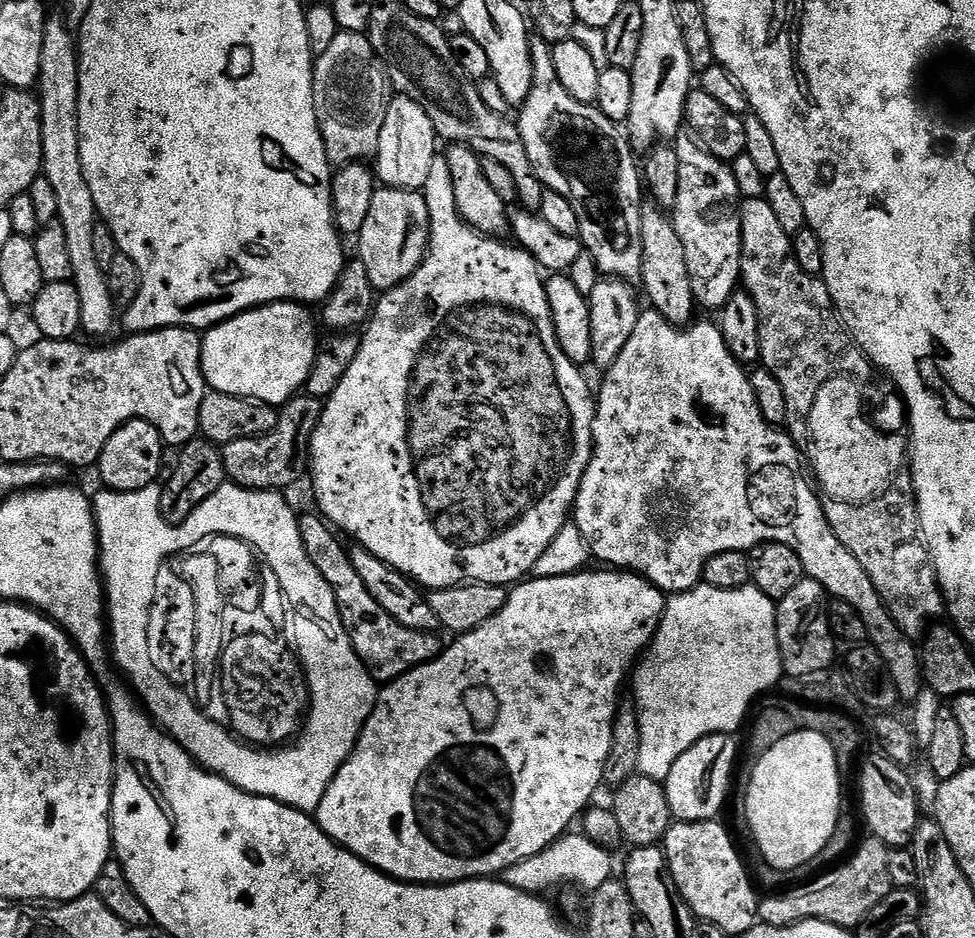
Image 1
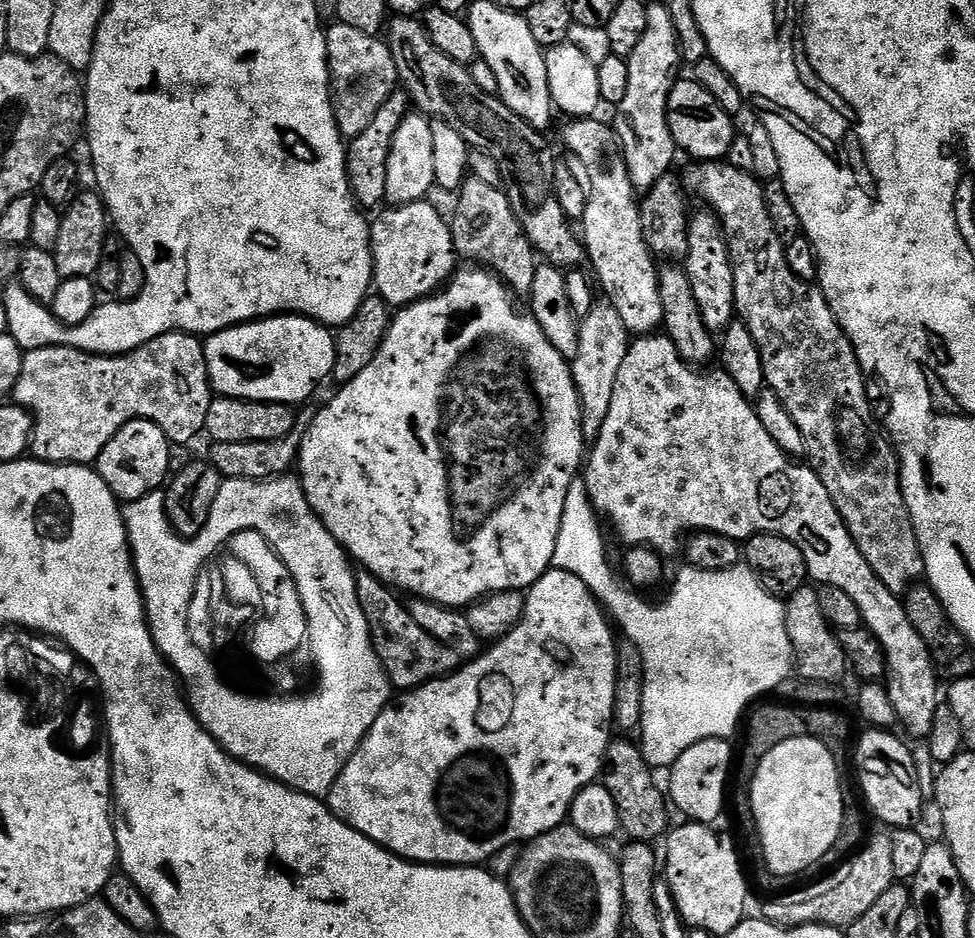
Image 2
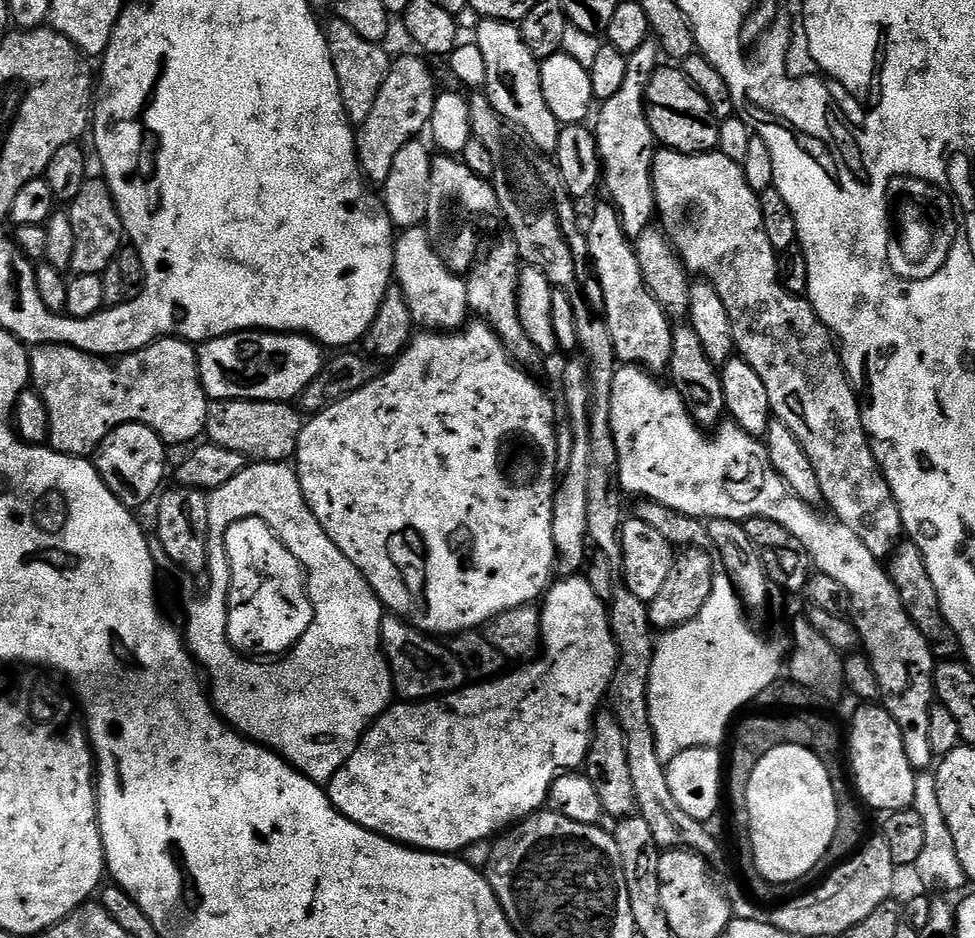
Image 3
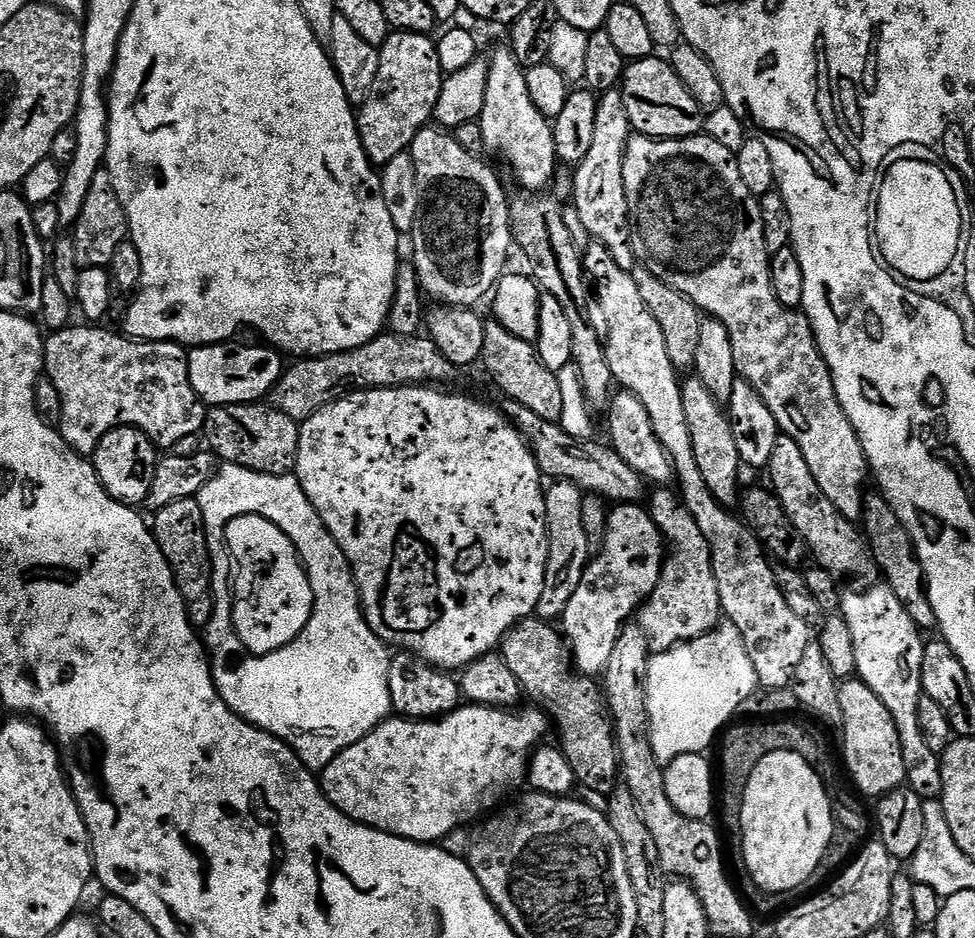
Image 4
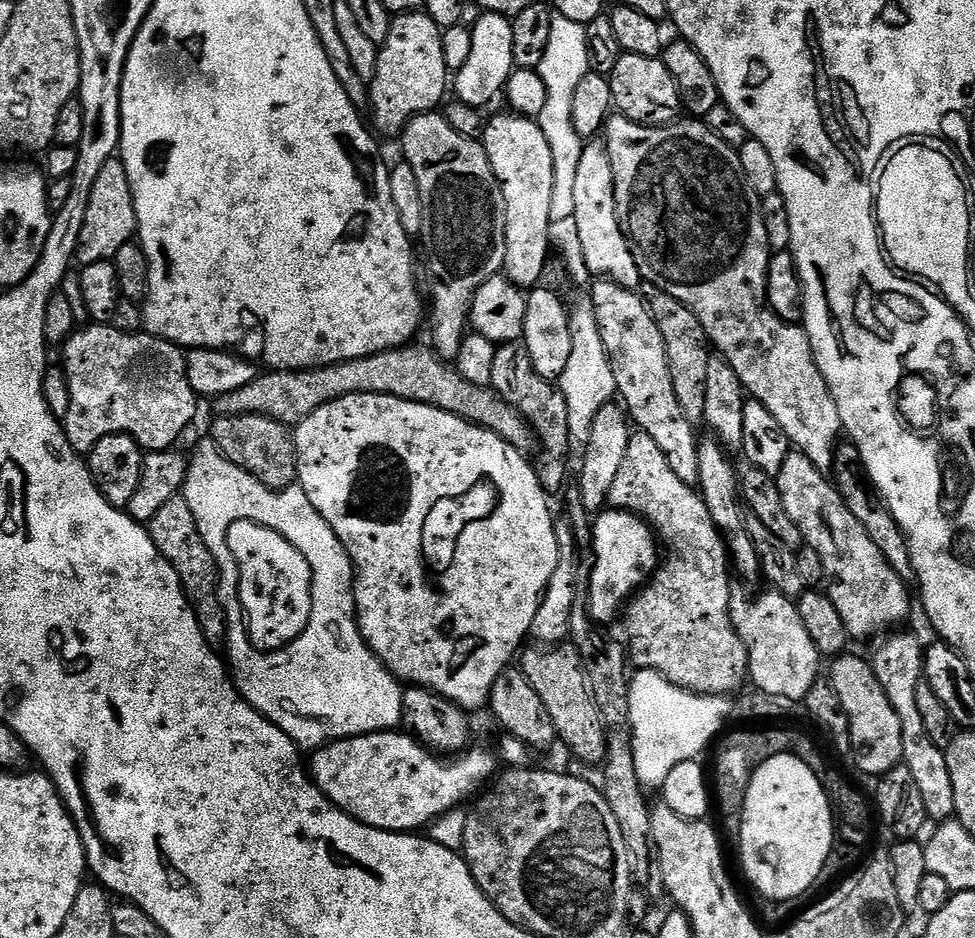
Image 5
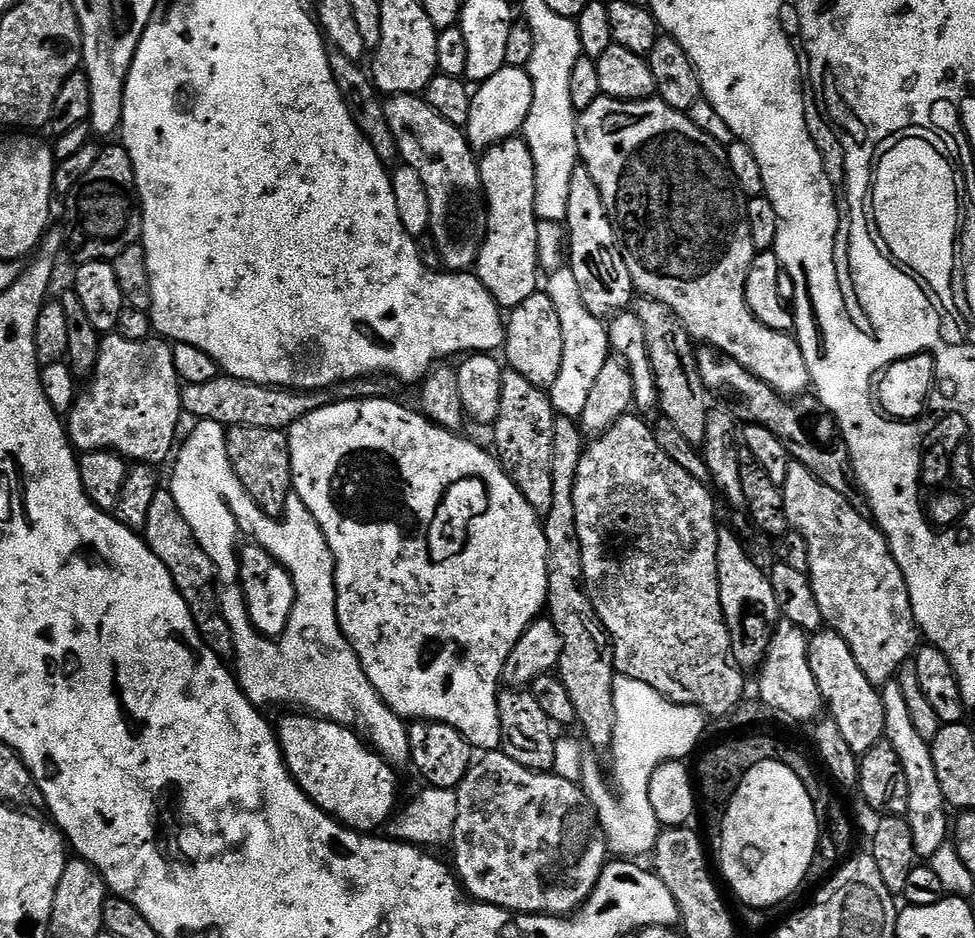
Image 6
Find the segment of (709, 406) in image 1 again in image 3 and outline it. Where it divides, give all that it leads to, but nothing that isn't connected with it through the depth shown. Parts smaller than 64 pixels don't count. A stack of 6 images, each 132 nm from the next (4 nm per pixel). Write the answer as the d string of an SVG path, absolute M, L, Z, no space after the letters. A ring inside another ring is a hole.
M626 364L617 367L614 374L614 386L610 390L610 426L614 430L614 446L618 446L618 474L620 475L620 486L625 493L628 492L635 498L643 498L653 500L662 506L670 506L670 510L678 510L687 516L699 516L701 520L707 522L709 520L735 520L743 522L750 518L770 518L774 522L778 522L782 526L786 526L786 530L790 530L790 534L794 534L794 538L798 538L798 542L802 542L802 546L808 551L808 556L812 559L815 571L822 574L830 574L830 578L834 578L837 582L842 582L842 586L848 592L848 602L851 611L854 613L854 623L860 633L863 651L866 653L868 663L871 664L874 674L876 675L876 683L880 685L880 694L882 697L883 707L888 709L888 713L894 718L894 722L898 722L898 730L902 730L902 746L906 746L906 758L910 758L910 766L917 770L928 770L933 767L934 757L930 750L930 710L934 703L934 689L932 686L932 674L934 671L934 657L932 651L928 649L928 643L922 638L922 634L914 626L914 622L910 622L910 618L906 614L906 610L902 606L902 602L898 598L898 590L894 586L894 582L890 582L887 567L881 561L874 558L874 554L870 554L870 550L866 550L866 546L862 546L862 538L858 538L858 534L854 534L854 530L850 530L850 526L841 524L839 520L831 515L823 516L819 511L819 507L802 502L802 498L798 498L786 486L786 482L776 473L774 466L768 461L765 455L766 448L757 437L746 434L746 430L742 430L736 424L724 422L719 425L709 435L705 429L696 424L692 420L692 415L686 410L686 406L682 402L682 398L677 394L676 389L667 383L659 384L657 377L653 373L637 368L635 364Z

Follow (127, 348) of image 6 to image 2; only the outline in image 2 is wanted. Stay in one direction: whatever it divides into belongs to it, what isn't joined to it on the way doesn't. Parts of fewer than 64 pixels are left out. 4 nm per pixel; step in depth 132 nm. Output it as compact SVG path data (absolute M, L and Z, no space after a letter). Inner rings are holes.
M167 332L146 342L142 347L135 348L133 352L127 352L125 356L95 356L77 348L39 348L33 352L24 352L24 361L20 366L20 373L16 378L16 384L12 387L11 394L11 399L21 404L32 415L30 452L35 459L44 460L48 464L83 464L85 466L95 465L106 442L110 442L110 438L114 438L114 434L118 434L118 430L122 430L122 426L126 426L131 420L154 422L154 426L162 429L171 443L191 445L192 439L204 432L206 410L210 410L210 402L213 398L212 385L208 383L208 371L204 369L204 346L201 337L193 336L191 332Z

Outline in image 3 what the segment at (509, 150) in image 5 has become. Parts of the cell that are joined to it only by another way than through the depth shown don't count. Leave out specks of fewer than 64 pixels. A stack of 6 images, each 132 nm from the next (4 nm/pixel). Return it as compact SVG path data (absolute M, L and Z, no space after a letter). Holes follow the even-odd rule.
M481 19L479 23L474 42L478 50L482 50L484 84L489 102L494 110L498 110L498 114L502 114L502 118L515 124L539 152L555 153L562 125L543 98L540 64L534 54L526 50L526 42L522 42L519 27L506 20Z

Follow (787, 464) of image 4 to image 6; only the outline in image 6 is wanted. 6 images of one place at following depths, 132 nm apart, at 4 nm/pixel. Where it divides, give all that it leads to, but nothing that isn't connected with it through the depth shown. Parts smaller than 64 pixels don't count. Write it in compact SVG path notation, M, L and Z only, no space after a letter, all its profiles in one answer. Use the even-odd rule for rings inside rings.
M792 463L782 491L784 512L789 525L804 536L809 546L812 589L818 598L818 606L822 606L825 621L848 643L854 660L872 684L887 686L893 683L902 665L913 659L921 643L922 633L919 624L916 623L906 578L892 556L887 538L867 515L864 517L860 513L861 509L857 505L842 498L838 490L830 490L830 486L823 484L806 466Z

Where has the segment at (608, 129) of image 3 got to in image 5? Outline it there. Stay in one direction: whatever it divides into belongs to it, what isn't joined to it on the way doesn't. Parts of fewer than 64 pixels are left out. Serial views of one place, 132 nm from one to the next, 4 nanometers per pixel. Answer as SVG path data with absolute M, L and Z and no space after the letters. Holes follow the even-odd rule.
M596 138L584 145L582 162L578 162L578 174L574 181L574 214L572 216L577 219L582 253L585 255L586 266L589 267L591 275L596 278L612 280L623 288L639 289L642 281L638 262L634 262L634 254L630 250L618 222L616 199L614 198L614 170L610 166L608 145L603 139Z

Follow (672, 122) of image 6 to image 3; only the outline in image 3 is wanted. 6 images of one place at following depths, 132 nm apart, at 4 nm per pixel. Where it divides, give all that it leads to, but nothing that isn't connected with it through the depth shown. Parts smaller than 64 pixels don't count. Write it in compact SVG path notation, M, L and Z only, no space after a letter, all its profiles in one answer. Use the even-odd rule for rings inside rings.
M660 150L652 158L652 190L656 199L655 215L658 217L658 227L664 239L671 244L672 249L680 256L680 261L684 263L684 267L688 269L689 273L697 274L696 272L701 272L704 275L701 277L707 283L712 284L714 290L718 290L718 298L722 298L722 302L726 306L726 314L730 314L732 342L735 351L738 353L739 359L750 362L750 366L754 366L754 371L757 372L758 378L762 378L763 384L766 385L766 394L770 394L770 406L772 407L773 417L782 421L794 434L794 438L798 438L798 442L803 446L803 449L806 450L806 458L810 458L810 466L814 470L814 474L818 474L818 486L824 495L823 503L832 507L830 512L835 519L839 520L841 524L850 526L850 530L854 530L854 534L858 534L858 538L862 538L862 546L866 546L866 550L870 550L870 554L874 554L876 560L881 562L887 561L892 551L900 545L902 537L905 535L904 523L898 510L898 502L892 499L892 491L888 485L888 480L884 477L881 461L878 459L878 456L872 453L873 445L870 443L868 431L862 426L860 402L852 388L852 383L849 382L848 376L844 373L844 362L840 359L838 345L832 333L818 318L818 314L812 309L811 304L808 303L804 296L796 296L792 292L788 292L783 284L780 283L778 253L770 246L770 238L766 238L766 226L762 226L760 198L757 192L750 190L750 186L744 177L743 167L734 163L730 158L723 156L719 150L714 152L697 152L695 154Z

